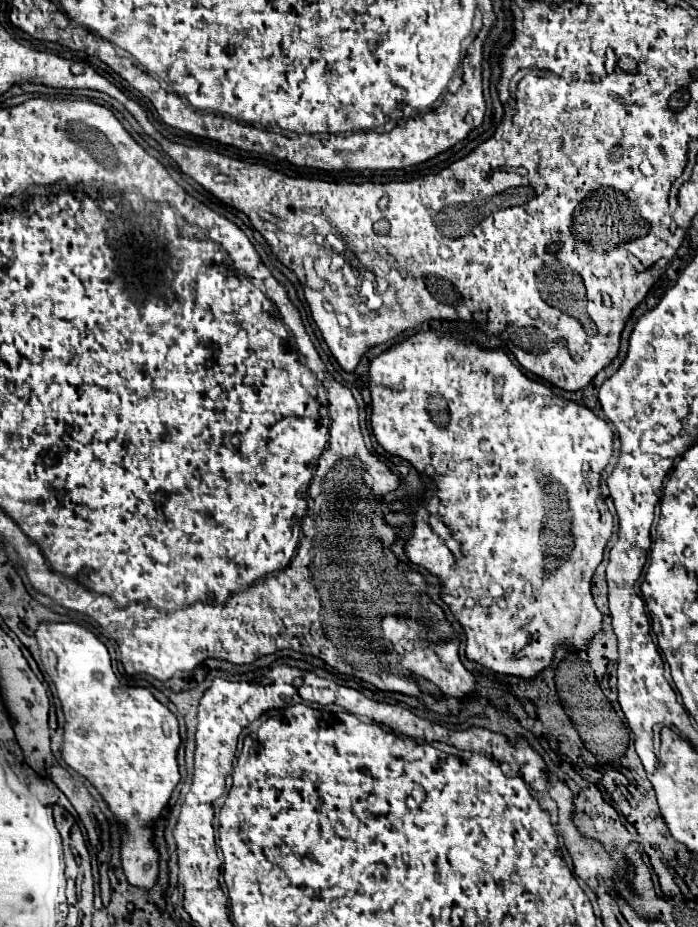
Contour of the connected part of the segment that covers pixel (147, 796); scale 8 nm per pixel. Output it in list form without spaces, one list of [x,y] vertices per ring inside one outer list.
[[[43,623],[35,631],[39,641],[43,669],[53,680],[65,713],[63,759],[69,767],[89,779],[107,801],[117,822],[124,827],[121,837],[121,863],[127,879],[135,887],[153,887],[159,873],[159,859],[153,847],[153,825],[179,783],[177,749],[181,745],[175,715],[161,705],[145,687],[127,686],[113,675],[107,647],[85,627],[77,623]]]

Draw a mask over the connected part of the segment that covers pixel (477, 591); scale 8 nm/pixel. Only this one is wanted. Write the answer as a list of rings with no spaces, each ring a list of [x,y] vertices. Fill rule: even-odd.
[[[433,331],[417,333],[409,339],[405,339],[403,343],[391,347],[389,351],[385,351],[379,357],[373,359],[371,369],[369,369],[369,383],[371,383],[371,397],[373,397],[371,427],[373,427],[377,441],[383,445],[383,449],[387,453],[393,453],[393,455],[407,459],[415,467],[419,467],[417,457],[429,457],[431,459],[429,463],[437,471],[435,483],[437,483],[439,499],[441,499],[439,517],[447,527],[451,527],[455,531],[455,537],[461,541],[461,549],[463,549],[463,555],[465,555],[467,561],[457,559],[451,553],[451,549],[443,543],[443,539],[439,539],[439,535],[431,529],[429,521],[427,521],[429,513],[422,506],[407,510],[406,504],[400,499],[395,501],[394,504],[390,504],[389,509],[393,512],[405,512],[412,516],[415,533],[411,535],[409,541],[406,541],[405,551],[415,565],[421,565],[421,567],[425,567],[431,573],[441,577],[443,587],[445,587],[445,591],[441,593],[441,599],[451,607],[451,613],[455,615],[455,619],[463,625],[463,629],[467,633],[467,659],[477,661],[483,667],[493,669],[493,671],[503,673],[503,675],[519,675],[519,677],[531,679],[551,663],[553,651],[559,643],[573,641],[575,647],[585,647],[587,641],[601,629],[603,615],[595,607],[595,601],[593,601],[593,595],[591,595],[591,579],[593,579],[597,565],[603,559],[605,543],[609,541],[609,537],[613,533],[613,519],[601,517],[601,509],[597,505],[599,475],[605,469],[605,465],[609,463],[611,449],[613,449],[613,431],[609,429],[609,425],[603,419],[599,419],[597,415],[593,415],[587,407],[583,407],[575,401],[567,401],[563,397],[557,397],[547,385],[533,381],[533,379],[527,379],[509,361],[509,357],[503,351],[483,351],[477,345],[467,345],[463,337],[453,335],[453,333],[449,333],[449,335],[439,335],[439,333],[433,333]],[[575,517],[579,519],[579,533],[573,531],[573,519]],[[489,582],[497,583],[503,587],[505,609],[501,609],[499,605],[489,605],[489,607],[479,605],[481,597],[489,593],[487,591],[487,583]]]

